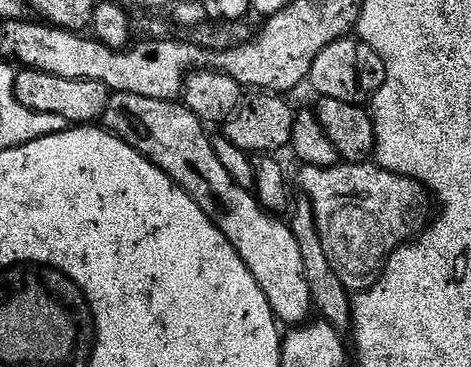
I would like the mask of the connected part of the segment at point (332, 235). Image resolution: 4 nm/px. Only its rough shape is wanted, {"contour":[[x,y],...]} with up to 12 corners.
{"contour":[[375,162],[306,165],[322,250],[349,293],[428,227],[434,200]]}

